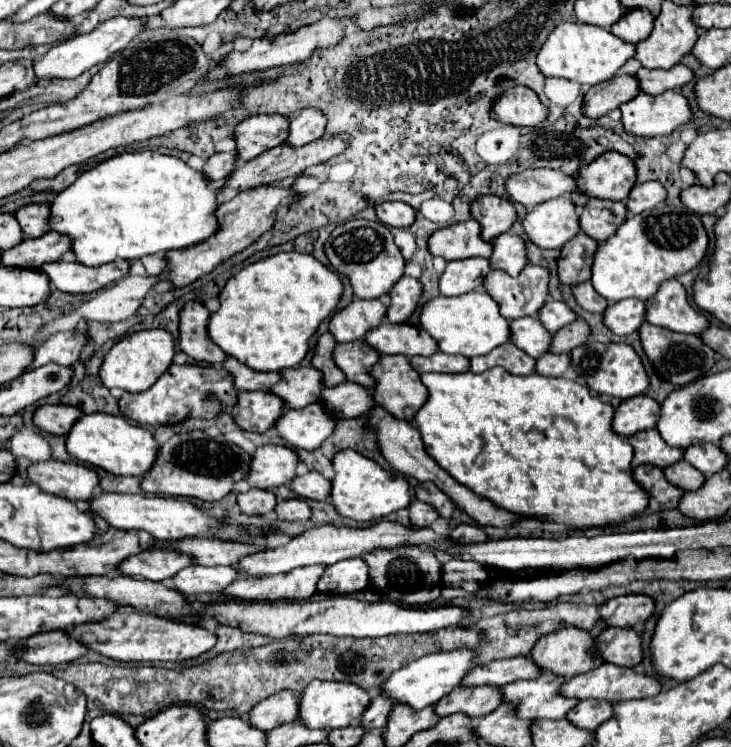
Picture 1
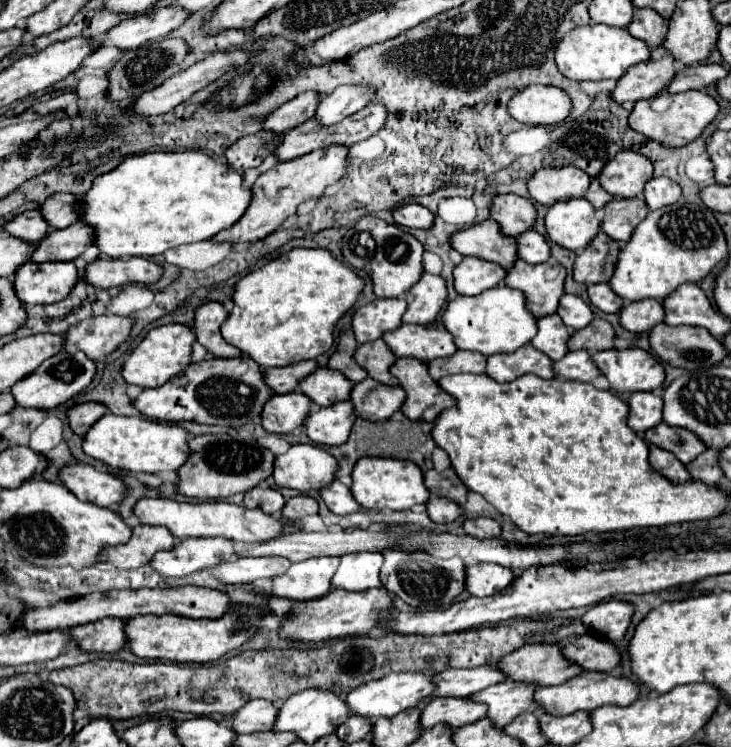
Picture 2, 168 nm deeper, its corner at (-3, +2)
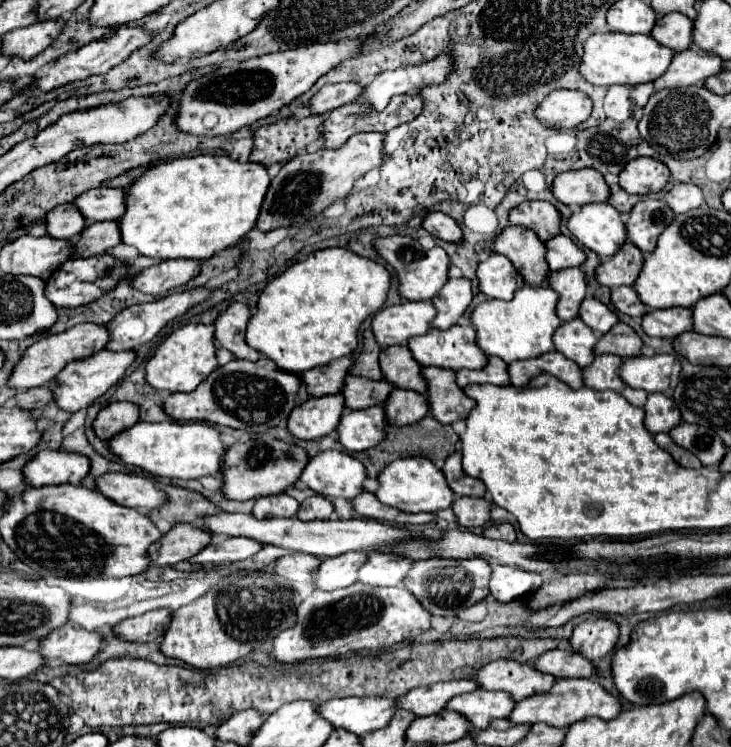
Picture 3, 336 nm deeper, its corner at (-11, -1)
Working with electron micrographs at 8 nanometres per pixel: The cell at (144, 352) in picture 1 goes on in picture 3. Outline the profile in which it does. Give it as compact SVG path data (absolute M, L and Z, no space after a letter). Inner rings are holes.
M185 324L177 330L173 330L157 348L157 352L149 358L145 366L145 378L147 382L157 390L167 392L191 392L211 374L211 370L217 368L215 358L215 344L213 344L213 326L205 324Z

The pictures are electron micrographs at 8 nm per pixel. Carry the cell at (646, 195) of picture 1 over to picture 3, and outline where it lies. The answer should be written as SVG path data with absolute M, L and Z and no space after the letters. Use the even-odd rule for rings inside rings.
M675 184L671 190L665 192L663 200L675 214L683 214L687 210L699 208L703 204L703 194L695 184Z

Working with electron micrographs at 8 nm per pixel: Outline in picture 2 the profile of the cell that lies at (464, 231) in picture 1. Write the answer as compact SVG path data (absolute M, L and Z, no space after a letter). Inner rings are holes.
M487 219L469 229L457 231L451 237L451 247L463 255L473 255L485 261L495 261L505 269L511 269L517 257L517 239L503 235L497 221Z

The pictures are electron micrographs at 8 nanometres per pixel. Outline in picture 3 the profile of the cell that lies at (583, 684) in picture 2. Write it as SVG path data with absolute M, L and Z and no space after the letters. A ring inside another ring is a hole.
M561 678L555 682L553 690L535 694L535 696L529 696L529 698L517 702L509 720L515 720L515 724L547 722L549 726L555 726L555 728L567 728L573 722L589 718L589 716L611 720L619 714L621 714L619 698L609 694L595 678Z

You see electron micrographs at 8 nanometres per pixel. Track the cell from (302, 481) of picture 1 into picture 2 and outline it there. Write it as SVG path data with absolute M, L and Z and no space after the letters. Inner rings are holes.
M335 479L329 487L321 489L319 493L321 493L325 505L329 507L329 511L333 511L337 515L349 515L349 513L363 511L363 507L359 507L359 503L355 503L351 489L345 487L339 479Z

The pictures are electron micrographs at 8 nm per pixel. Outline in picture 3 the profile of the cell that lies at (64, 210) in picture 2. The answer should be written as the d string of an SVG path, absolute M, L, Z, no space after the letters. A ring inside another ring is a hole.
M95 188L75 198L73 206L77 206L77 210L83 218L87 218L87 222L117 220L123 216L123 198L125 190L121 188Z

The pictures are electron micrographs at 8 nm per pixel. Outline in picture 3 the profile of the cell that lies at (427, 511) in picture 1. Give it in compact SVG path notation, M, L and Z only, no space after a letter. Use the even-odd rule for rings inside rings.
M457 498L451 504L451 510L457 518L457 524L463 528L485 526L491 520L489 508L491 508L491 504L483 498Z

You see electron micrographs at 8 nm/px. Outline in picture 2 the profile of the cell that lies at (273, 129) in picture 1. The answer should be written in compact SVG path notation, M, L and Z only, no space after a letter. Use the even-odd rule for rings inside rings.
M305 91L305 93L297 95L295 99L287 101L283 107L269 113L263 123L263 129L287 133L289 129L301 125L303 121L315 117L317 105L319 105L319 97L315 95L315 91Z

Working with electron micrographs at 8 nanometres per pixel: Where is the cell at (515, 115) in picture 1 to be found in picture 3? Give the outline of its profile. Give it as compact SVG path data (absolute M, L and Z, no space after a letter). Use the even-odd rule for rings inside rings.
M553 90L535 108L535 116L549 128L575 128L591 114L591 100L583 92Z

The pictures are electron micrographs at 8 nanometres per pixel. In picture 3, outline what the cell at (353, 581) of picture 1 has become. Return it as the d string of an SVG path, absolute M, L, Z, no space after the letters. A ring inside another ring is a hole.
M369 554L367 562L359 570L359 582L373 587L394 587L403 582L413 560L395 554Z

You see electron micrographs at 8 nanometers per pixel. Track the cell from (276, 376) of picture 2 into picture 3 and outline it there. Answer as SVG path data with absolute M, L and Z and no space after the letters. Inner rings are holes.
M337 358L329 362L327 366L311 368L301 374L301 380L307 386L307 392L311 396L325 396L325 394L337 394L343 386L343 378L347 376L349 366L353 364L351 358Z

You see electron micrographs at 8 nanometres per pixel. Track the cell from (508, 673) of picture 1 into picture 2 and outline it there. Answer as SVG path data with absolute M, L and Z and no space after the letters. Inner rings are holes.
M495 667L475 669L445 669L435 675L435 697L469 697L495 683L505 681L505 675Z

